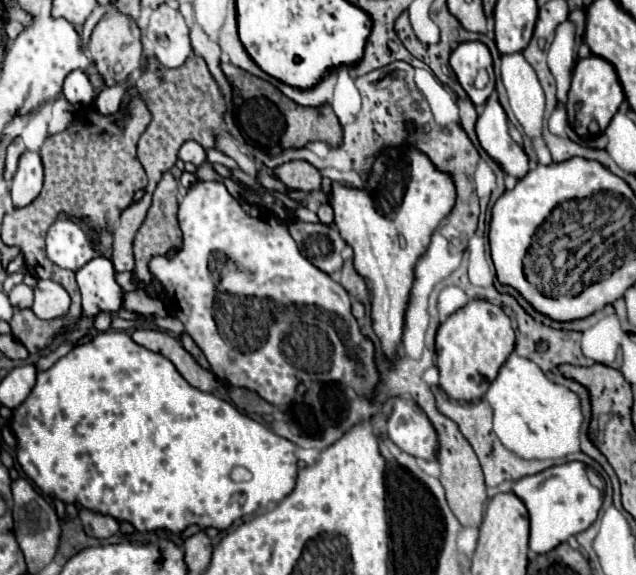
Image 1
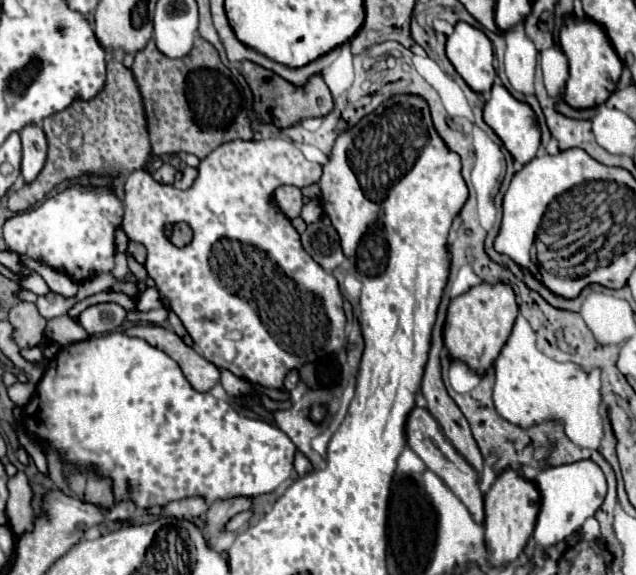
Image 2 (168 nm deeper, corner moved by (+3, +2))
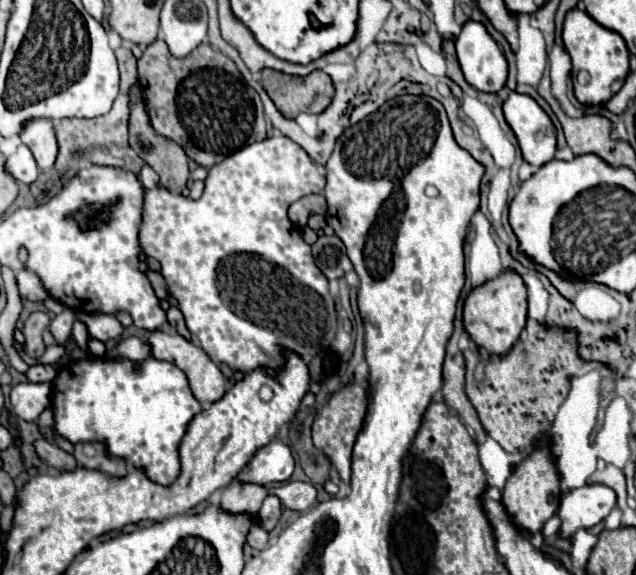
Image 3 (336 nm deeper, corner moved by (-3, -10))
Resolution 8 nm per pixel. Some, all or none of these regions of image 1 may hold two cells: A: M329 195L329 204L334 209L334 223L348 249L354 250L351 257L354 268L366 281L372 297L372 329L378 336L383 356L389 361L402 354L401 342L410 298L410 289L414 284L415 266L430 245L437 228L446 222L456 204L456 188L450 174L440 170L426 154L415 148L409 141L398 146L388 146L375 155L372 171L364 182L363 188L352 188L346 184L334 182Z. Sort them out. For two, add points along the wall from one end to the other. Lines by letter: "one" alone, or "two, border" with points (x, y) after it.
A: one

